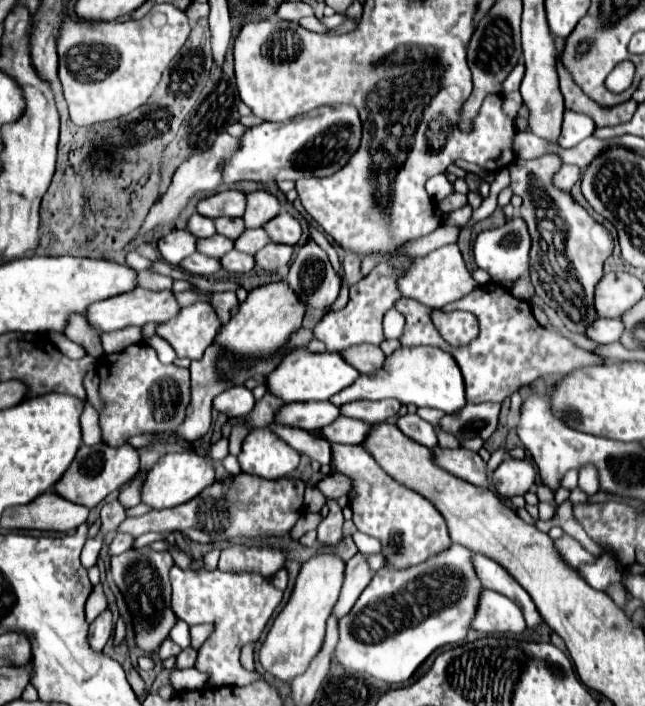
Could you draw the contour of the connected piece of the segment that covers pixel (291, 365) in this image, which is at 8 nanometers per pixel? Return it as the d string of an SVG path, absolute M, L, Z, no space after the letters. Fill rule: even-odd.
M307 349L291 351L283 357L279 367L267 375L269 393L277 395L287 403L305 403L305 401L327 401L341 389L353 385L359 379L359 371L349 365L339 353L309 353Z

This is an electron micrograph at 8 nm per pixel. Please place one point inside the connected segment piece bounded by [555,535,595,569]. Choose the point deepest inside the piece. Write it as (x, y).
(574, 554)

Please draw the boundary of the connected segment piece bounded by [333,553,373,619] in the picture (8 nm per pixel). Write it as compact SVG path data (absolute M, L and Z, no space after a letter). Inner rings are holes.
M357 553L351 561L347 561L341 595L333 607L333 615L337 615L337 619L341 619L345 613L351 611L351 607L355 605L361 591L369 585L371 577L373 577L373 573L369 571L369 565L361 553Z

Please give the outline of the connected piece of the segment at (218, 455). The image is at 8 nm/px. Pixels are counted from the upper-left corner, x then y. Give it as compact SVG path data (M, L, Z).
M222 437L219 441L211 445L208 452L208 455L213 459L218 479L225 479L230 477L222 465L222 460L229 453L228 446L228 438Z

